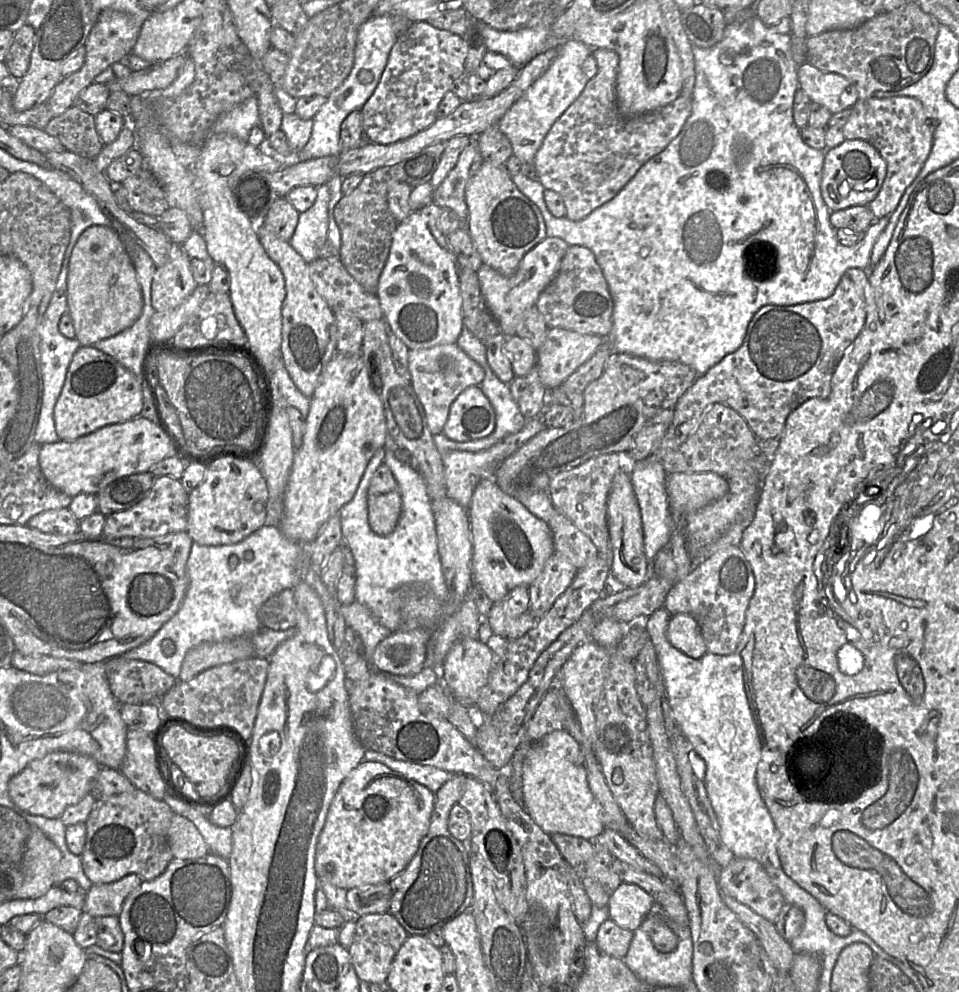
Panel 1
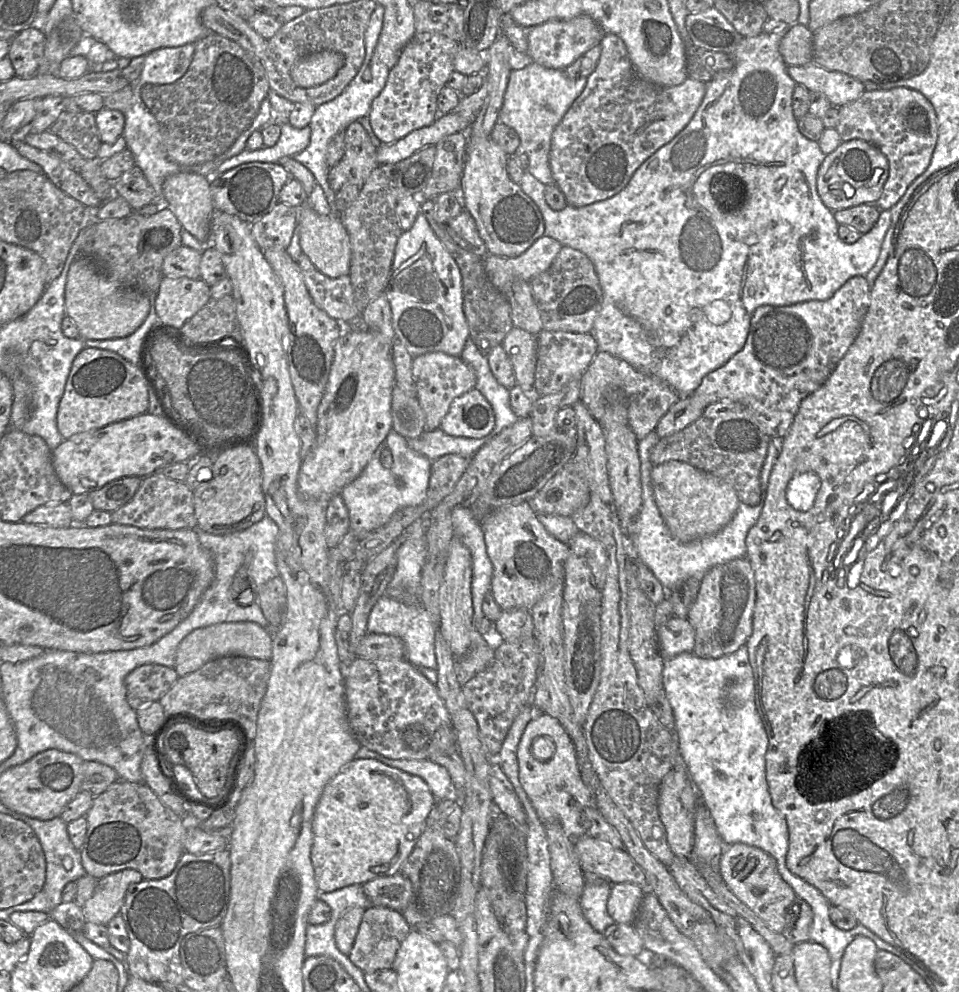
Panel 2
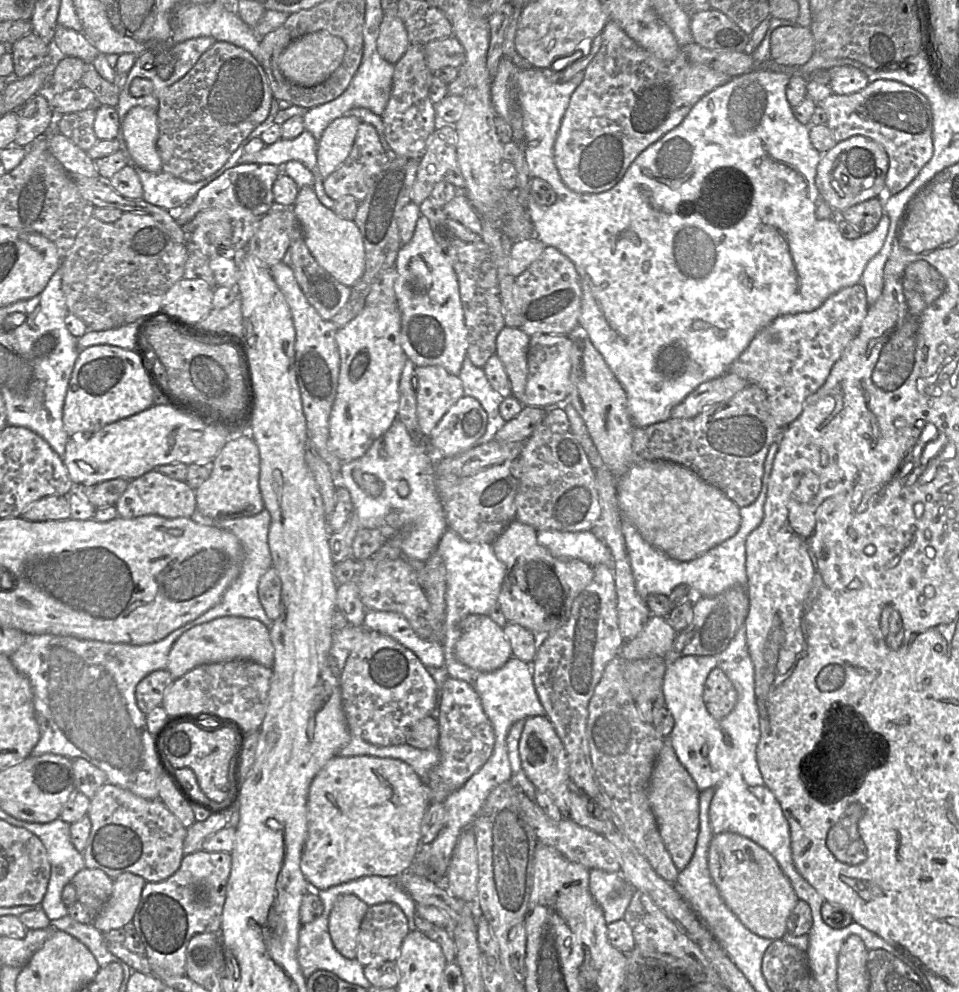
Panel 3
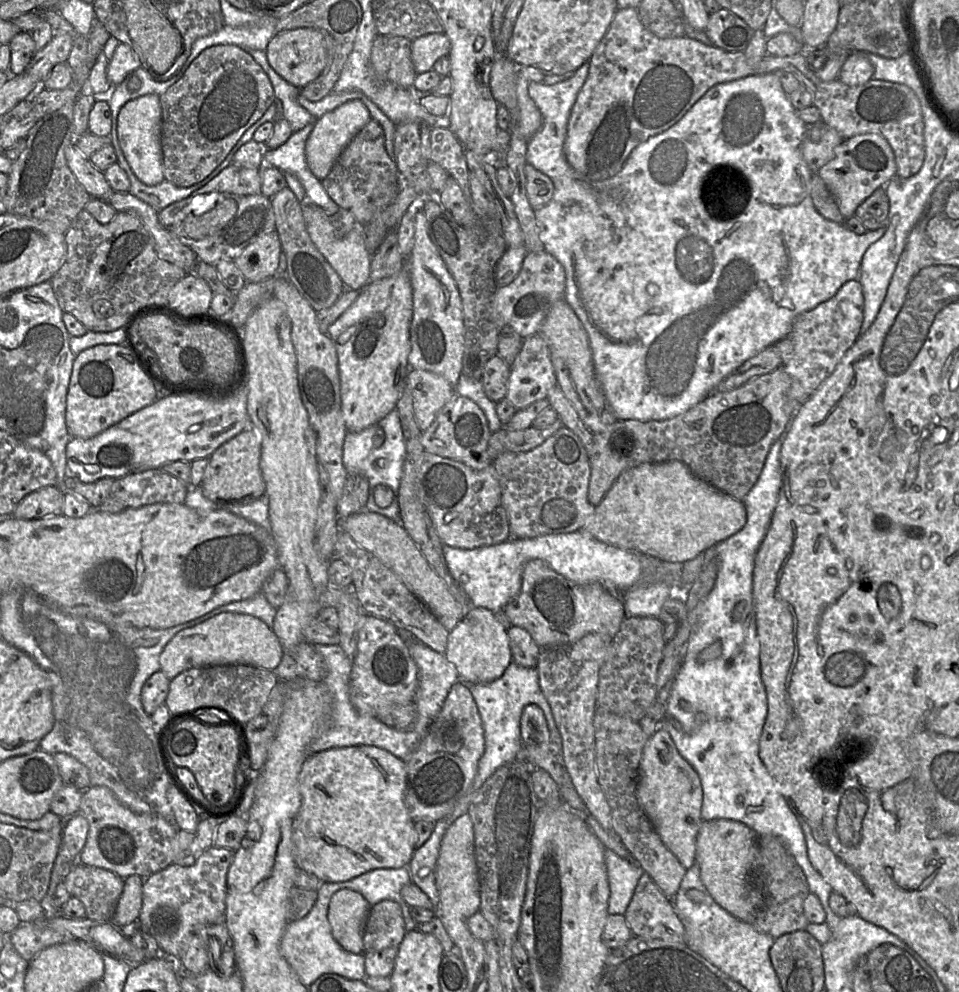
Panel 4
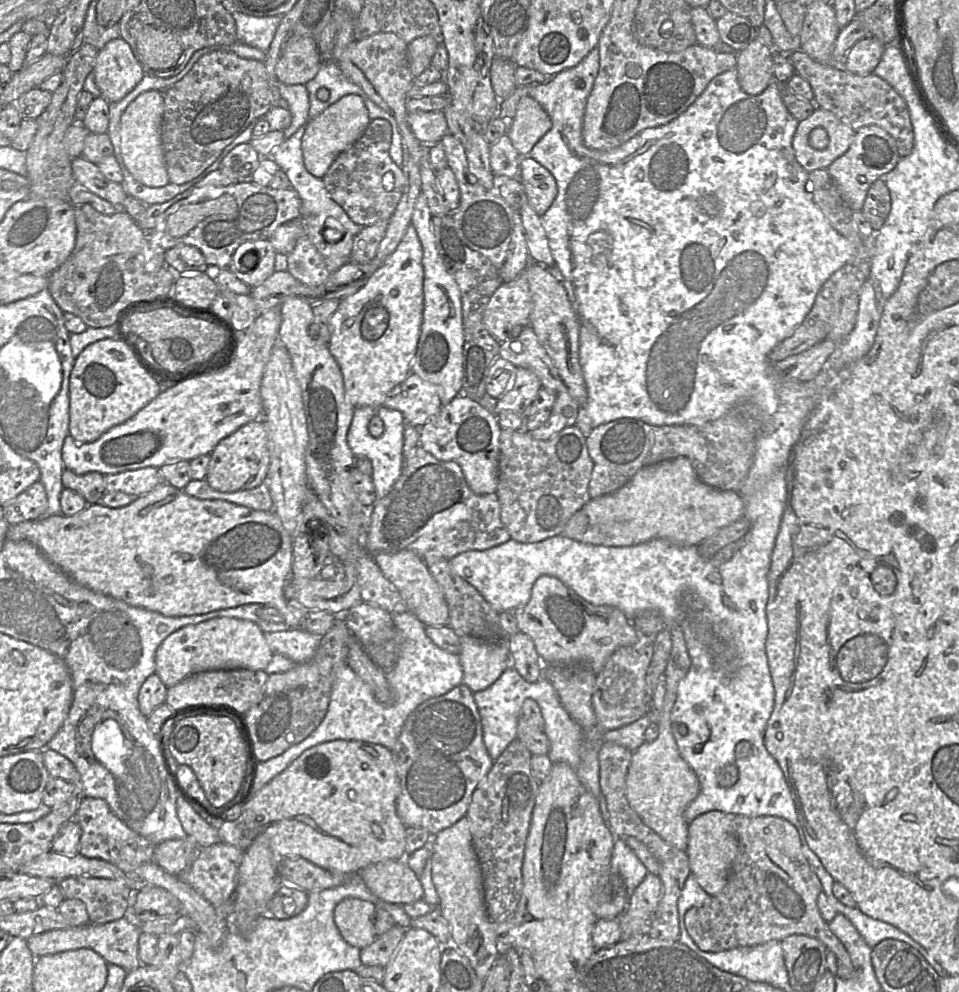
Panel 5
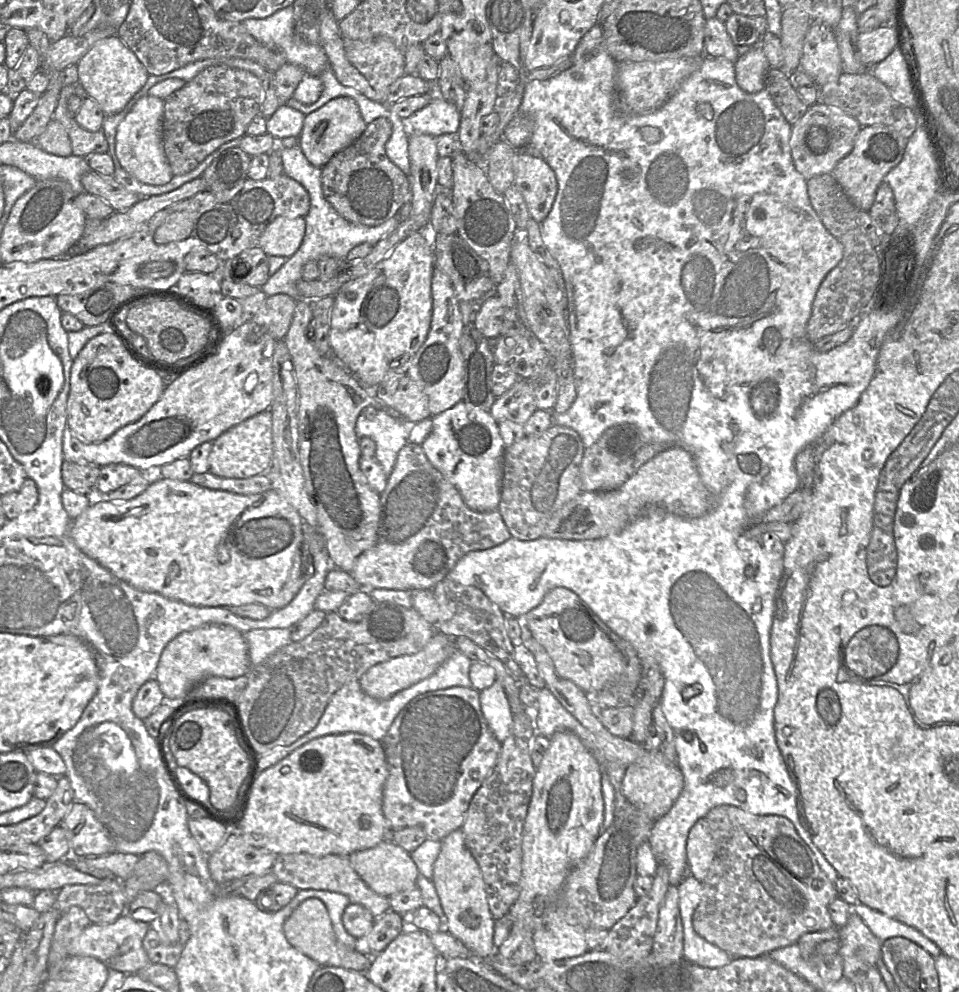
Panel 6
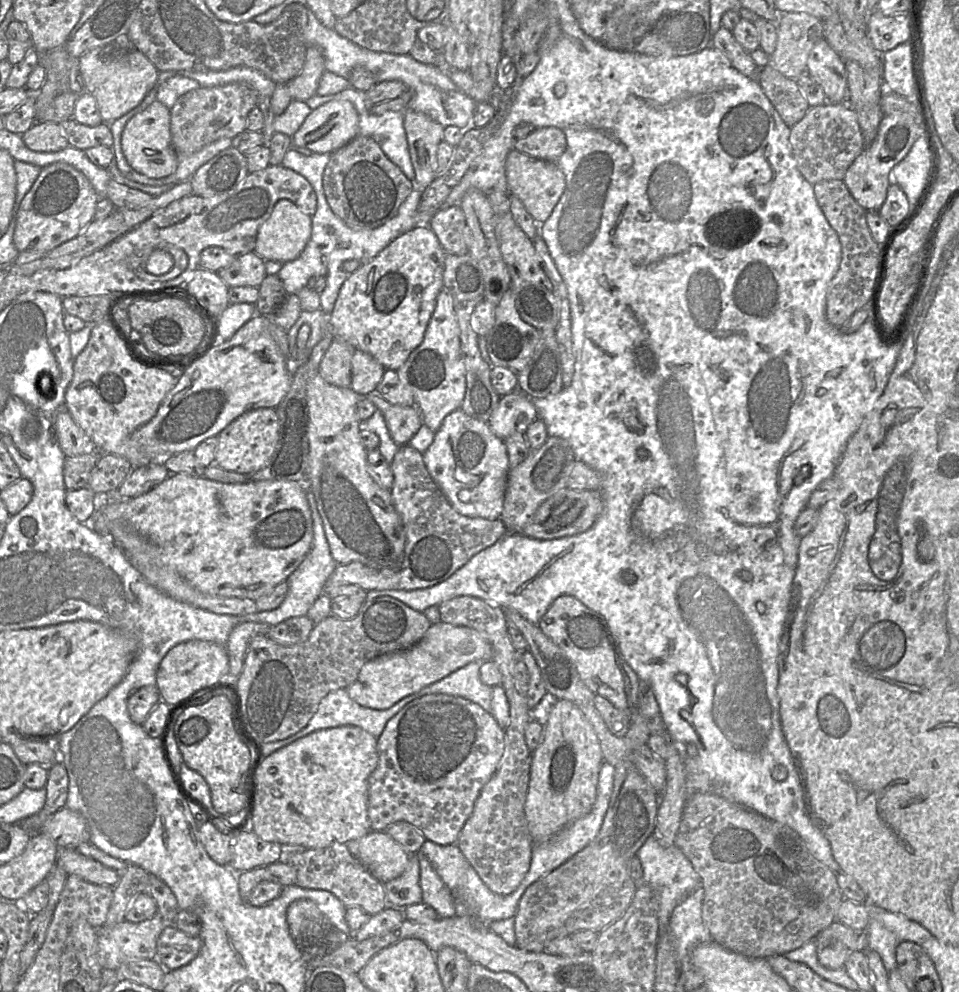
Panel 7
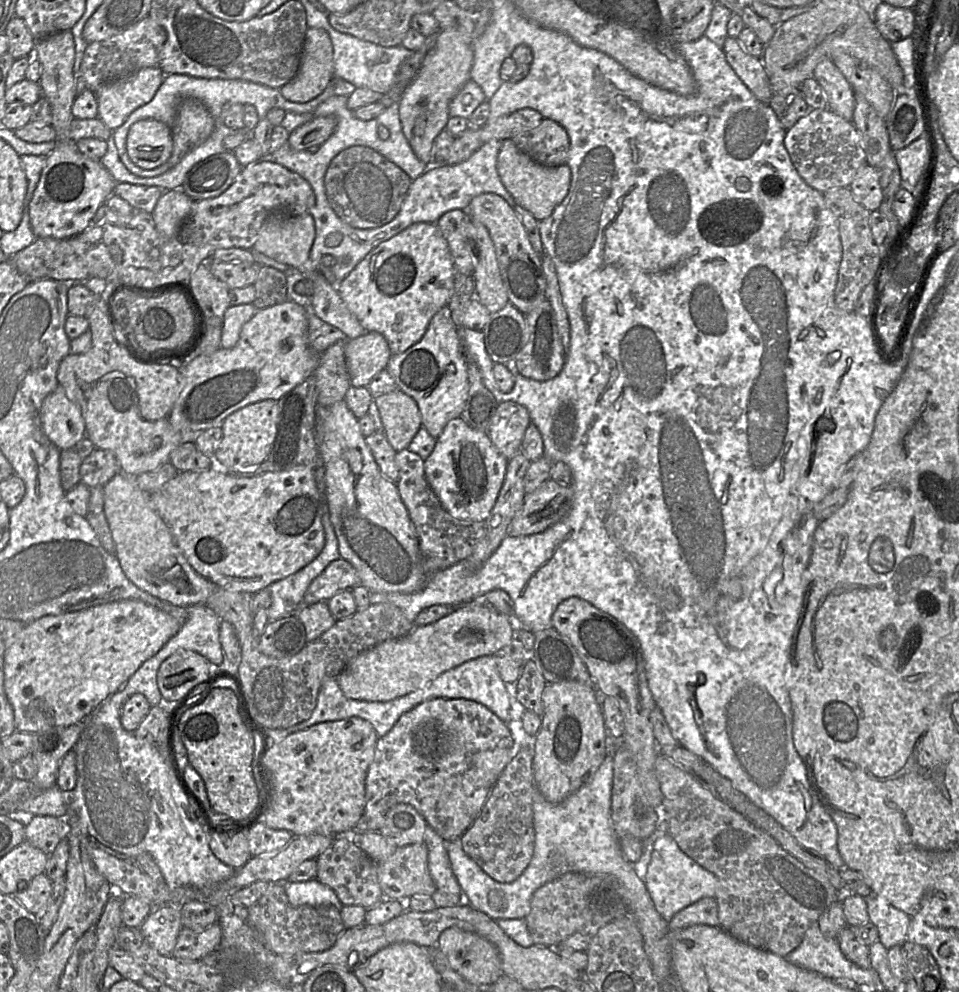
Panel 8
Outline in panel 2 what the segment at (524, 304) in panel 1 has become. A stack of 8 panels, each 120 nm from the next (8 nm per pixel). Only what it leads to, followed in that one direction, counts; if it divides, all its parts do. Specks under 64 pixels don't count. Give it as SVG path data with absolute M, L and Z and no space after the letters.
M543 235L526 251L514 258L503 258L487 253L483 258L485 272L492 285L502 294L510 292L512 283L521 279L530 282L546 271L558 255L562 244Z

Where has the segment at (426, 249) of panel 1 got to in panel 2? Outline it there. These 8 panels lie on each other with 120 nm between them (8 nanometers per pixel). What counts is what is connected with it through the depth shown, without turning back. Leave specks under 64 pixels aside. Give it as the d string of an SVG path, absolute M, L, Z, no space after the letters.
M421 213L412 228L402 232L398 239L384 293L391 307L395 340L406 348L412 358L433 352L461 357L470 337L463 312L461 273Z

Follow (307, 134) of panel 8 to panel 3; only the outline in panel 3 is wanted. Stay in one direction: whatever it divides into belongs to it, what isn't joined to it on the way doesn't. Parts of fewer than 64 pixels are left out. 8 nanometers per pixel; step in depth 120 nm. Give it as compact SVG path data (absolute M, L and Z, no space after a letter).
M342 116L331 122L325 129L317 147L317 164L323 179L345 162L361 123L356 117Z

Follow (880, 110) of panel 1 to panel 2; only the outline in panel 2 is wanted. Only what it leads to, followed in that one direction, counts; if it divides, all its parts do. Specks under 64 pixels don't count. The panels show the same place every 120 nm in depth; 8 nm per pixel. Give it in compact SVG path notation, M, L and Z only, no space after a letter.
M897 87L865 90L856 100L838 108L839 122L835 129L841 140L864 140L878 147L887 157L889 175L876 205L880 210L890 210L930 164L938 138L937 115L933 105L919 91Z

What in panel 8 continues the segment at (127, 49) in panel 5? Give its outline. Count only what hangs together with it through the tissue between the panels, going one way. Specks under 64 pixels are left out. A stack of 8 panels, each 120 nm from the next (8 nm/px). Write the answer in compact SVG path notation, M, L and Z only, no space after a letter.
M158 67L143 68L126 78L102 86L95 92L98 117L114 131L134 110L152 100L164 76Z

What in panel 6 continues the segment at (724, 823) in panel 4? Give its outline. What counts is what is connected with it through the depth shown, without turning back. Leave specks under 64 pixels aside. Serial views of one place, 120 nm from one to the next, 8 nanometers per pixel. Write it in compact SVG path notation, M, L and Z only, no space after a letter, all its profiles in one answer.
M700 818L691 828L686 845L688 872L701 883L706 879L714 860L714 842L705 818Z

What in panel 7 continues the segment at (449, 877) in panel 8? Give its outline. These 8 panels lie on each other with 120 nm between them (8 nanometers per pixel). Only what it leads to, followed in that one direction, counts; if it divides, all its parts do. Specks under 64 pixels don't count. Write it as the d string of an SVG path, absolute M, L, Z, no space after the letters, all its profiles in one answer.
M421 853L416 854L419 858L422 902L431 906L441 918L456 915L454 894L441 880L428 859Z

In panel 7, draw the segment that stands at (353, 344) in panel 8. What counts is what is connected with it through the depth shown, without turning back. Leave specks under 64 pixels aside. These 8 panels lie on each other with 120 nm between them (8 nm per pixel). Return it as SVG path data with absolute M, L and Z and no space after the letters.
M357 349L354 350L351 366L351 389L358 395L375 393L386 369L373 356Z

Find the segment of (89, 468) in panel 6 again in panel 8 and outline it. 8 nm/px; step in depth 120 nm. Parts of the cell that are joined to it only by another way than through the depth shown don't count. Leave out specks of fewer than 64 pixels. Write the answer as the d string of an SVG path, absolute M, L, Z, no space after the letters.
M85 436L74 446L60 451L60 478L65 492L80 483L81 464L94 449L94 444Z

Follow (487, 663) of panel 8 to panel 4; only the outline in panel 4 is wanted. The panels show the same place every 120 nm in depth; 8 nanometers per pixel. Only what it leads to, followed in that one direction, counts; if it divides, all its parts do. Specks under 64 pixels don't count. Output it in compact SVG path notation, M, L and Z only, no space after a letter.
M408 635L405 636L408 651L418 670L418 686L414 698L414 703L417 709L417 718L415 724L413 723L410 728L421 735L426 724L428 729L432 721L439 714L452 685L460 683L460 676L454 665L448 662L444 654L432 650L427 645Z

